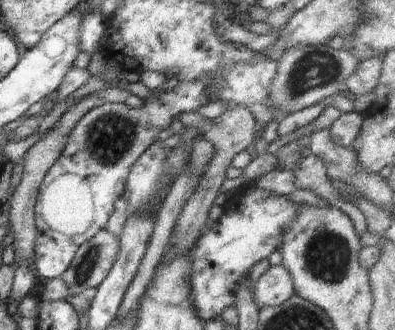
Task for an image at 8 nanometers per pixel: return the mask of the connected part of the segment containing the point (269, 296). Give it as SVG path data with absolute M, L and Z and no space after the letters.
M283 265L270 266L255 283L254 301L260 308L281 305L293 295L293 279Z

